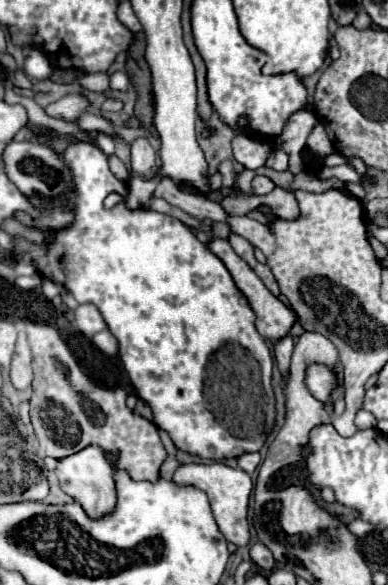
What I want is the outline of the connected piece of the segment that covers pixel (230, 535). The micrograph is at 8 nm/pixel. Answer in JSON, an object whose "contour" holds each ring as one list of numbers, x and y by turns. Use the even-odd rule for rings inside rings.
{"contour":[[211,462,207,466,205,464,181,464,173,474,173,482,191,484,191,486,203,490,211,502,215,522,219,526,219,532,225,536,225,540,233,542,235,546,249,544,247,504,249,504,249,494,251,494,253,482,251,482,247,472,243,472,241,468,231,468,223,462]]}

